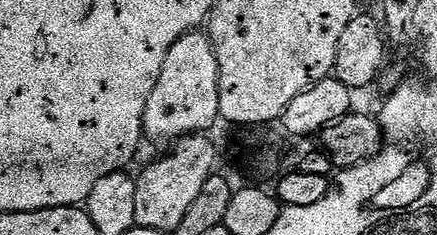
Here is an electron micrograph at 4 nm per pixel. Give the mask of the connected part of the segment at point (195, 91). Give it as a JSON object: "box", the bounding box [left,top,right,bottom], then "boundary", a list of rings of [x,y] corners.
{"box":[142,30,220,144],"boundary":[[[195,30],[184,34],[168,50],[168,58],[164,58],[164,66],[160,70],[160,78],[156,78],[156,86],[148,97],[148,106],[144,106],[142,130],[147,141],[155,140],[158,144],[170,144],[182,139],[183,136],[206,134],[214,123],[219,123],[220,90],[218,89],[218,63],[216,50],[212,46],[209,35],[205,31]]]}

